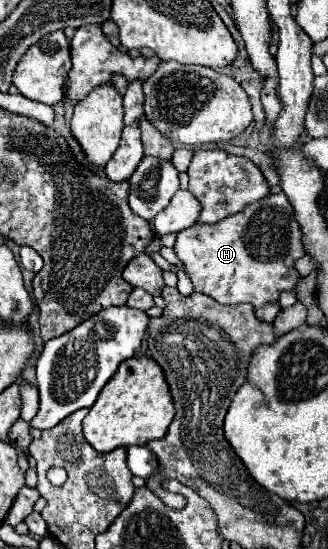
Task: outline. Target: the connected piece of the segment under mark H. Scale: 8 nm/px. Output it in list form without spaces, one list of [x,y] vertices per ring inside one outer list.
[[[284,192],[270,194],[246,206],[242,212],[236,212],[234,216],[226,216],[226,220],[220,220],[218,224],[194,224],[178,232],[174,252],[184,262],[196,292],[212,296],[220,304],[248,302],[254,308],[262,308],[268,302],[276,302],[282,290],[296,288],[300,274],[294,270],[294,260],[306,254],[302,246],[302,232],[298,228],[298,222],[294,220],[292,204],[288,202]]]

